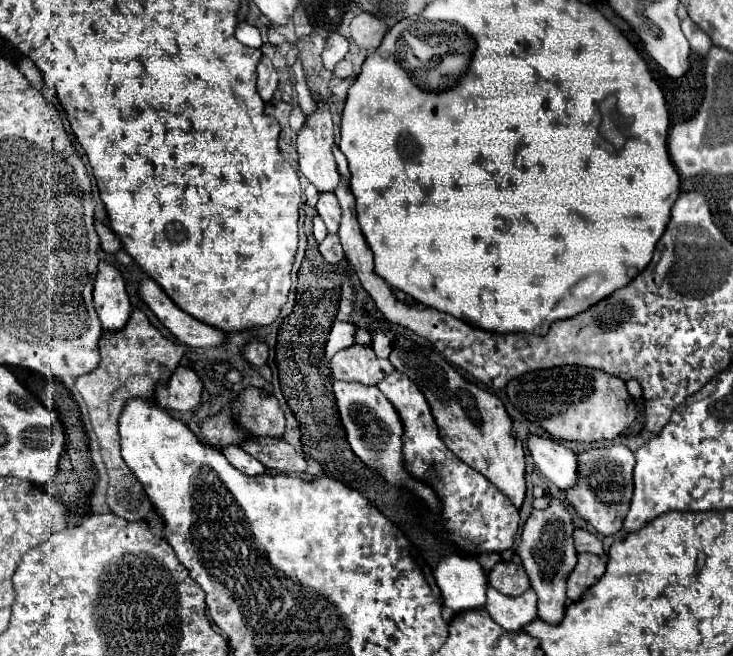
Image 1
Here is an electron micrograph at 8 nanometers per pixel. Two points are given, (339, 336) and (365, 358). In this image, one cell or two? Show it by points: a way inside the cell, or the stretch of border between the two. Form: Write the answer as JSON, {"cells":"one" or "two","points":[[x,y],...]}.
{"cells":"two","points":[[329,362],[337,352],[356,344]]}

